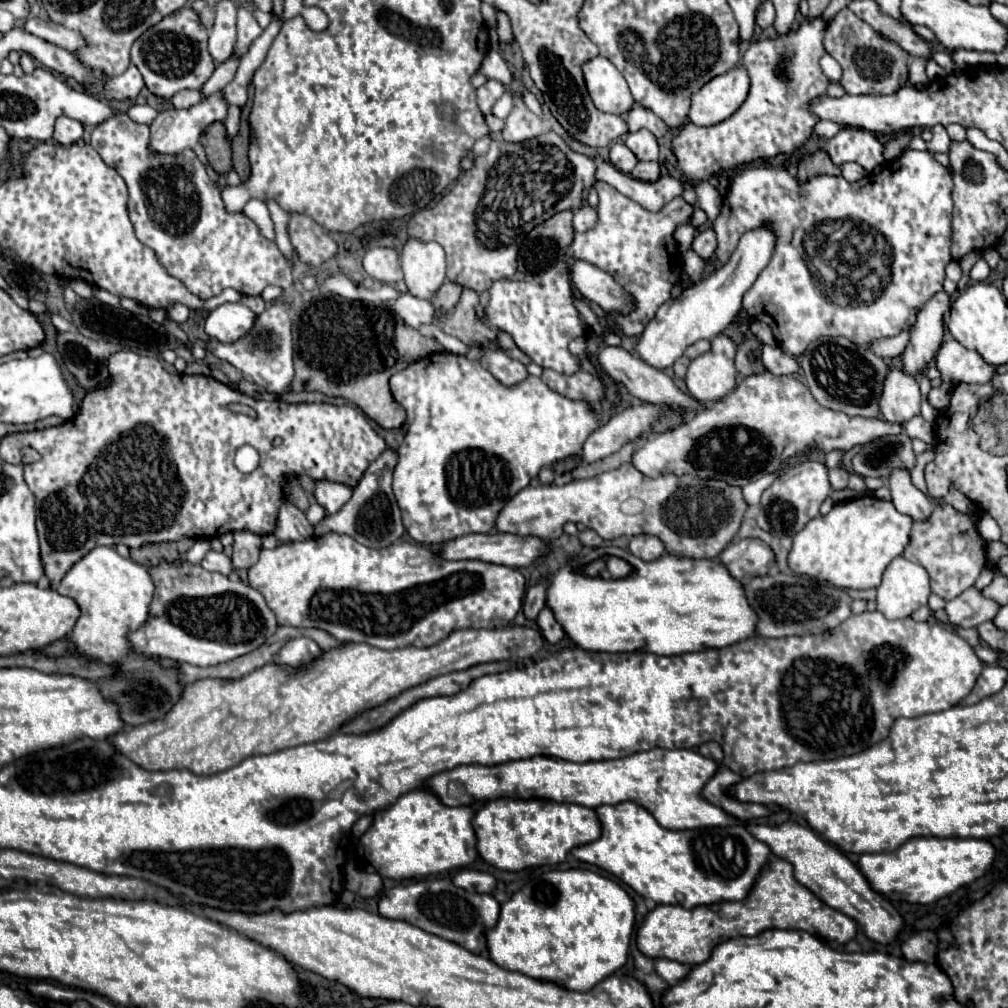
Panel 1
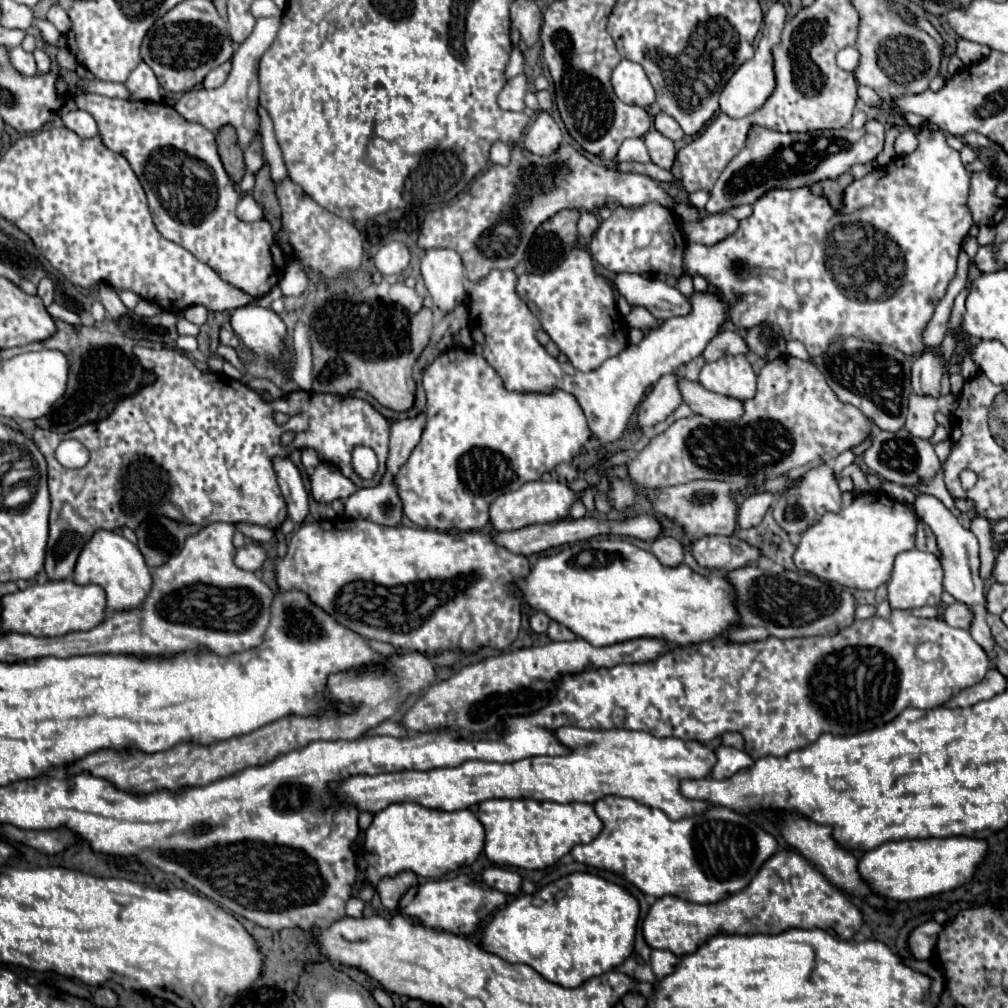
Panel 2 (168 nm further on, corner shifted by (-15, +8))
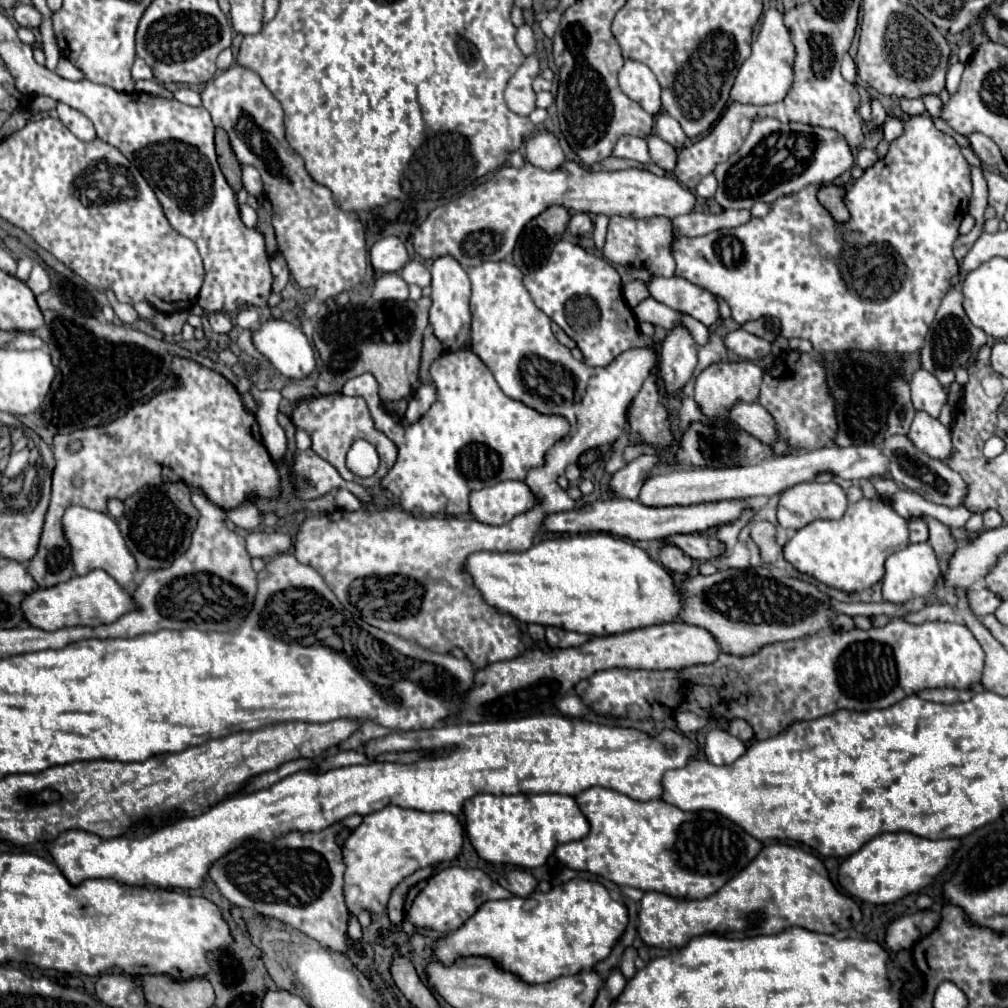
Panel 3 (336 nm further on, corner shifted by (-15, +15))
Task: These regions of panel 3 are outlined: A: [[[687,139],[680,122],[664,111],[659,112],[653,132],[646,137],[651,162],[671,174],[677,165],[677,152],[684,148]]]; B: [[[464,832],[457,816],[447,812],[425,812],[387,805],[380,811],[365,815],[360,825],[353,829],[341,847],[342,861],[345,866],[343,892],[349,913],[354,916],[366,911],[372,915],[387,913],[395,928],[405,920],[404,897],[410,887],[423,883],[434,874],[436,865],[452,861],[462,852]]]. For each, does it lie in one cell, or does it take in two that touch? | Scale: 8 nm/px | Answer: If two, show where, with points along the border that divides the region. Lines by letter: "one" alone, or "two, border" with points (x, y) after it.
A: two, border (653, 132), (666, 141), (678, 150)
B: two, border (434, 866), (425, 866), (406, 876), (391, 891), (387, 900), (386, 912)

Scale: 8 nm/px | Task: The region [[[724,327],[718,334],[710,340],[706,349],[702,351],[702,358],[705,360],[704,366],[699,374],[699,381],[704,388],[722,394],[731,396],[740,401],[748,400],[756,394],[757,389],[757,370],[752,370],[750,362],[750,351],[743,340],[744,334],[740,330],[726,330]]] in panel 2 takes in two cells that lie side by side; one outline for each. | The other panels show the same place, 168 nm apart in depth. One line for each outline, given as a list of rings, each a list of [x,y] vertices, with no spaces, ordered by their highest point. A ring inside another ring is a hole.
[[[724,327],[718,334],[710,340],[706,349],[702,351],[702,358],[705,363],[713,363],[715,360],[719,360],[722,356],[746,354],[750,355],[746,341],[743,340],[744,334],[740,330],[726,330],[728,327]]]
[[[736,354],[722,356],[713,363],[704,363],[699,381],[704,388],[731,396],[740,401],[748,400],[756,394],[757,370],[752,370],[750,355]]]

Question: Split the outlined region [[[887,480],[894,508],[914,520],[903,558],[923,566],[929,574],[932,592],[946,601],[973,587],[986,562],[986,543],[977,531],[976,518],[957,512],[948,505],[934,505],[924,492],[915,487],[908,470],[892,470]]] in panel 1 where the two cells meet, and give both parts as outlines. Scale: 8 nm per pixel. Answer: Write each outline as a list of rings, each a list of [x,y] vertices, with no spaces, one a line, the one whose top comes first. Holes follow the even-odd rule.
[[[892,470],[887,480],[892,504],[898,512],[910,516],[914,522],[927,520],[933,514],[934,503],[915,487],[910,471]]]
[[[934,505],[934,512],[927,520],[913,523],[902,555],[906,560],[923,566],[929,574],[932,592],[949,601],[975,585],[985,566],[985,549],[986,543],[977,531],[975,517],[957,512],[948,505]]]

